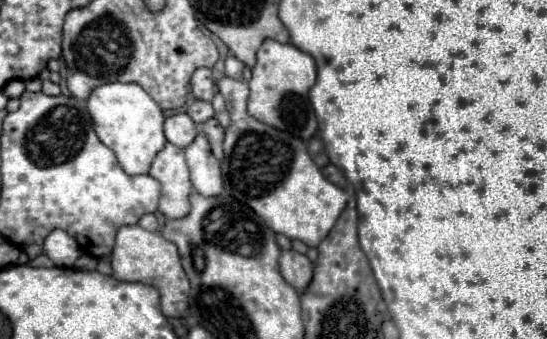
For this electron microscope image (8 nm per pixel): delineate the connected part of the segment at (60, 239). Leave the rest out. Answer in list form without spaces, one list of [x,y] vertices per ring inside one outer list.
[[[55,229],[47,235],[43,251],[59,267],[73,267],[75,261],[81,257],[81,247],[77,245],[77,241],[61,229]]]

